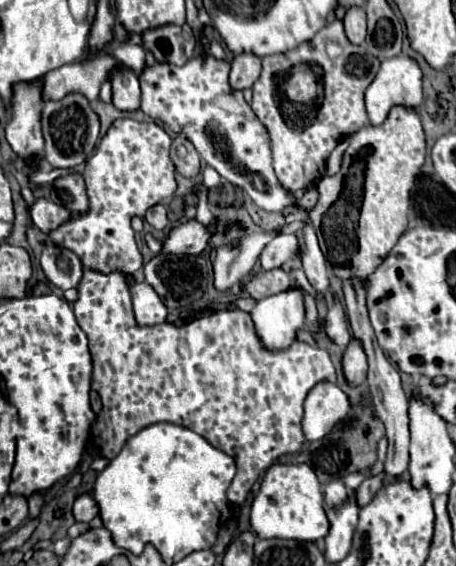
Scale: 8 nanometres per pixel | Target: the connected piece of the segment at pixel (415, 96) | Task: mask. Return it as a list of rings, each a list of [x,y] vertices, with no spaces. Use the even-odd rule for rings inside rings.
[[[398,55],[398,57],[382,61],[374,81],[366,89],[366,111],[368,111],[370,123],[380,125],[386,119],[390,107],[394,107],[394,105],[418,107],[420,103],[422,103],[422,69],[420,69],[420,65],[408,55]]]

